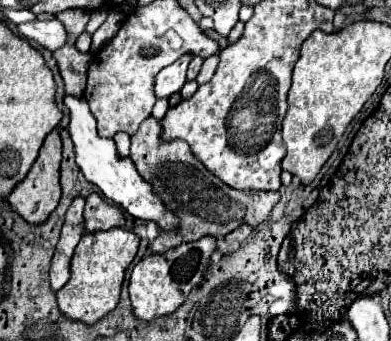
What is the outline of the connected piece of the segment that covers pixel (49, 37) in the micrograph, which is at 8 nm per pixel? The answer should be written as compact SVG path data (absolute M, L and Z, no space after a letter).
M51 18L51 20L33 20L33 22L25 22L25 24L19 24L17 26L19 34L23 38L29 38L29 40L35 40L37 44L41 44L43 48L55 52L57 48L61 48L65 44L65 28L57 18Z

